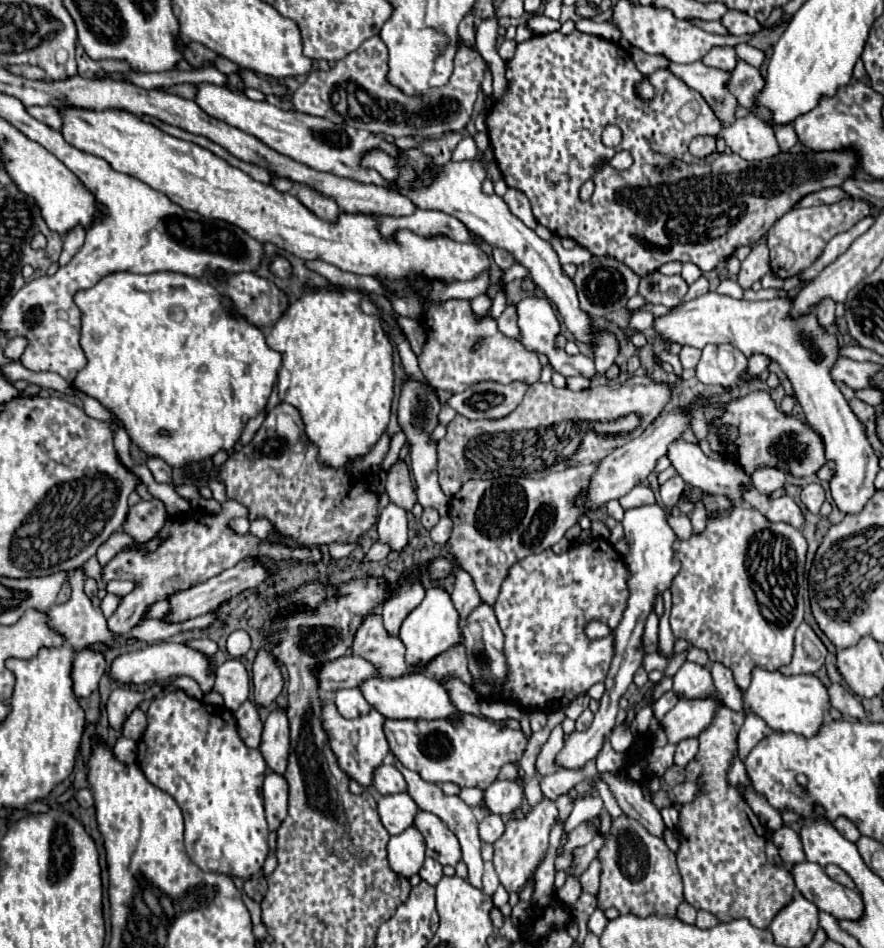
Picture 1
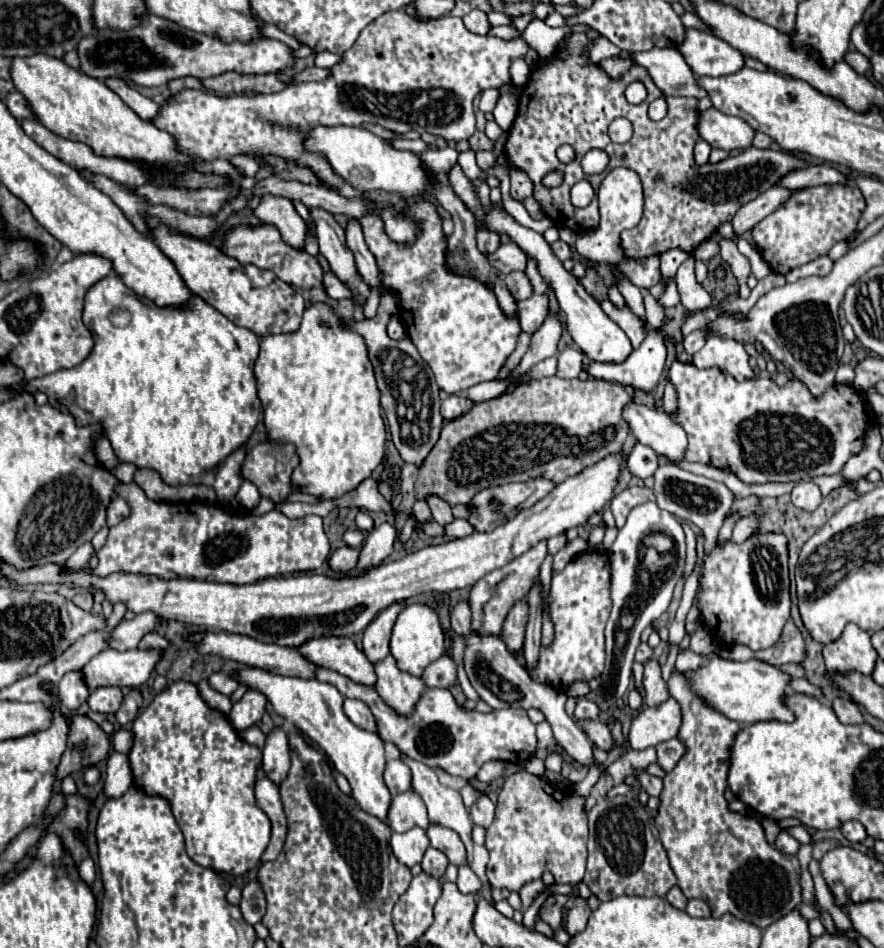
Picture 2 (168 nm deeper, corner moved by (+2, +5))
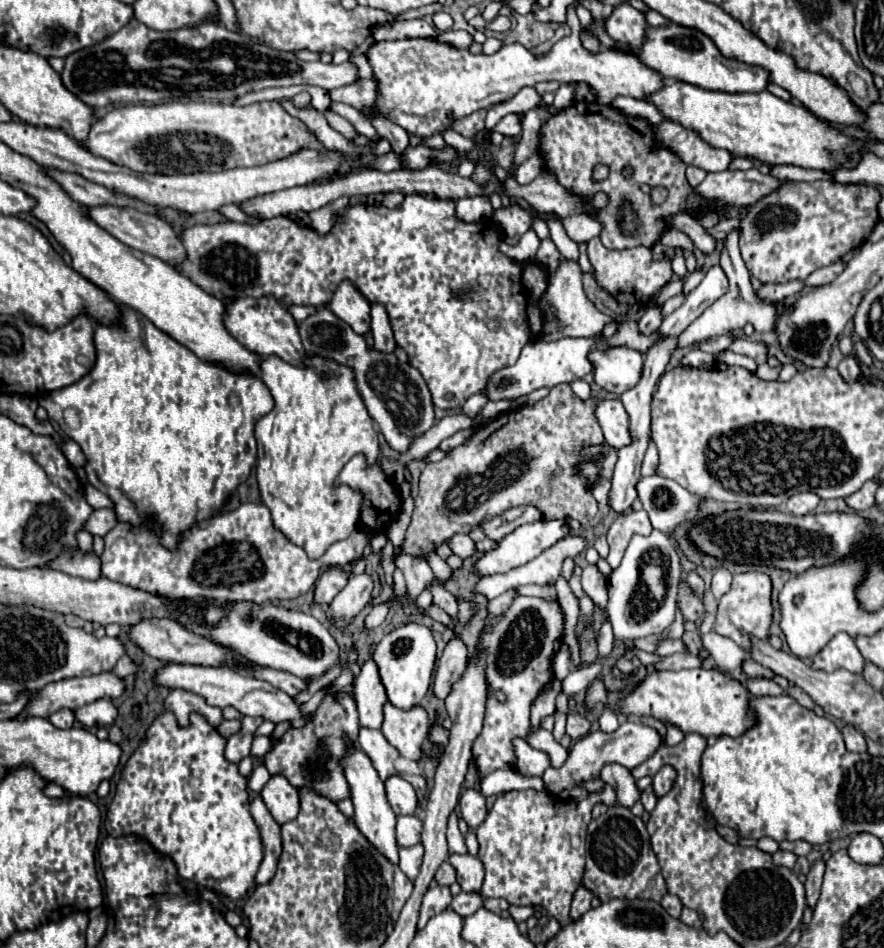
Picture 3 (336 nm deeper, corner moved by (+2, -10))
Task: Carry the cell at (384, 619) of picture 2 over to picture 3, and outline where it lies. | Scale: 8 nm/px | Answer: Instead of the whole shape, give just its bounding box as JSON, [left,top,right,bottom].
[354,652,386,728]

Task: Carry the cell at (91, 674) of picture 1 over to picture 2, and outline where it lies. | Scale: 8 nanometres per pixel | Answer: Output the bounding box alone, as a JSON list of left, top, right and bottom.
[58,671,88,711]

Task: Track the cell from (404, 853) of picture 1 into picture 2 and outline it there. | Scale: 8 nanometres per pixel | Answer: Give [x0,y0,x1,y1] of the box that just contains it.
[390,827,430,867]

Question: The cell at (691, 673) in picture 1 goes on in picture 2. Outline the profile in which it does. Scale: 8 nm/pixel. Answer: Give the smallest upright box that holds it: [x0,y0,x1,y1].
[654,671,802,929]

